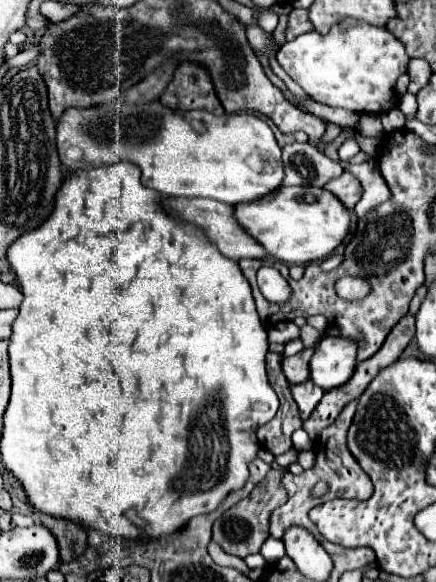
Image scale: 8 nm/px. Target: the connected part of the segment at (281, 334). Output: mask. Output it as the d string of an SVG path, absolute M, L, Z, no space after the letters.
M292 321L278 323L278 325L274 325L274 327L268 331L270 343L282 343L282 345L286 345L288 341L298 339L298 337L300 337L300 329L298 329Z

